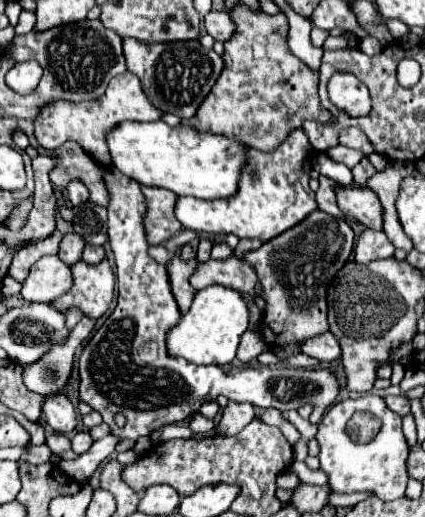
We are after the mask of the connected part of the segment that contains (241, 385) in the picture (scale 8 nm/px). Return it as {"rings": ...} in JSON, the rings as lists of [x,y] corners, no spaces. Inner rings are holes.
{"rings":[[[115,168],[103,170],[103,178],[107,184],[107,190],[111,194],[111,202],[107,206],[109,210],[109,224],[107,224],[107,236],[109,244],[115,256],[115,276],[117,276],[117,308],[113,314],[103,322],[103,326],[95,332],[95,336],[87,342],[83,348],[83,354],[79,358],[79,376],[81,376],[81,386],[79,386],[79,398],[87,402],[93,410],[97,410],[103,416],[103,422],[111,430],[111,438],[101,438],[93,442],[89,452],[81,454],[77,460],[59,460],[61,472],[65,472],[69,478],[77,482],[85,482],[93,476],[97,466],[107,460],[111,454],[115,454],[115,446],[119,440],[137,440],[141,436],[149,436],[153,430],[165,426],[165,424],[175,424],[189,414],[197,412],[199,406],[207,400],[215,400],[219,394],[227,396],[229,400],[235,402],[249,402],[257,408],[277,408],[279,412],[287,410],[297,410],[301,404],[311,404],[311,422],[317,424],[317,420],[323,416],[323,412],[335,402],[339,394],[339,382],[333,376],[331,370],[327,368],[287,368],[287,366],[277,366],[277,368],[245,368],[237,374],[225,374],[219,366],[197,366],[191,362],[185,362],[185,358],[173,358],[165,350],[165,334],[159,334],[159,326],[175,326],[177,318],[181,318],[181,312],[177,310],[177,302],[171,294],[169,278],[165,272],[165,266],[155,262],[149,254],[147,248],[149,244],[145,242],[145,196],[141,192],[141,184],[133,182],[133,178],[127,178]],[[123,412],[127,416],[127,426],[117,428],[115,426],[115,414]]]}

